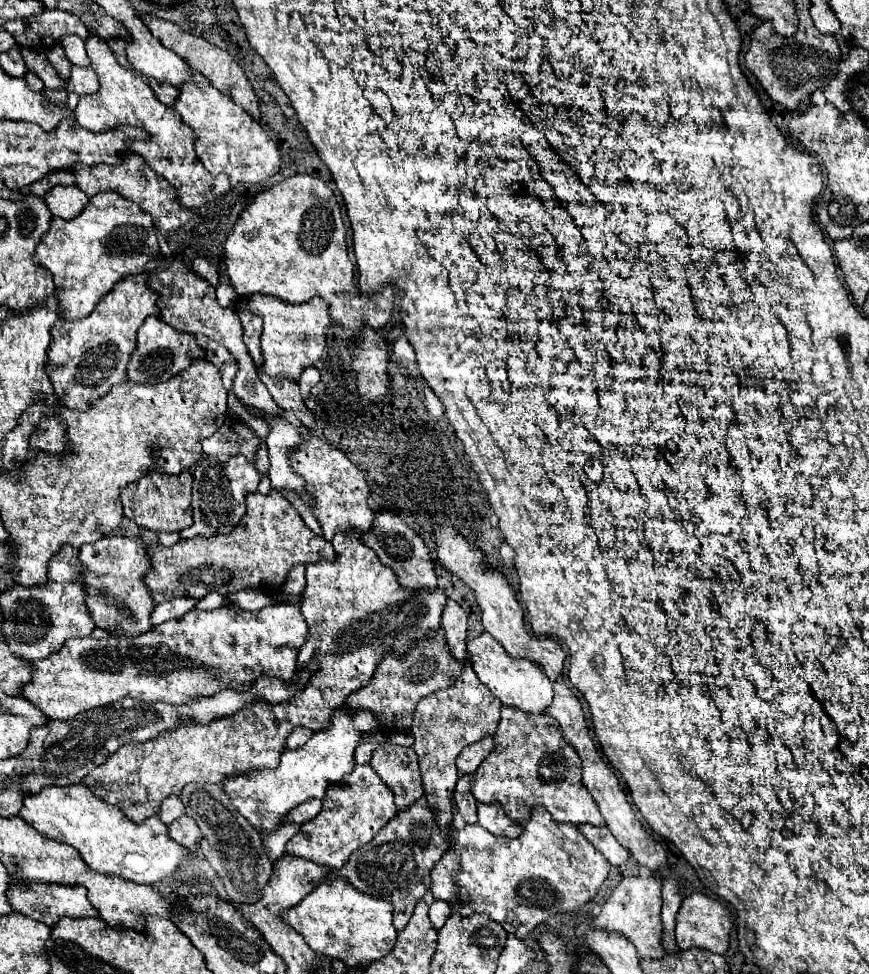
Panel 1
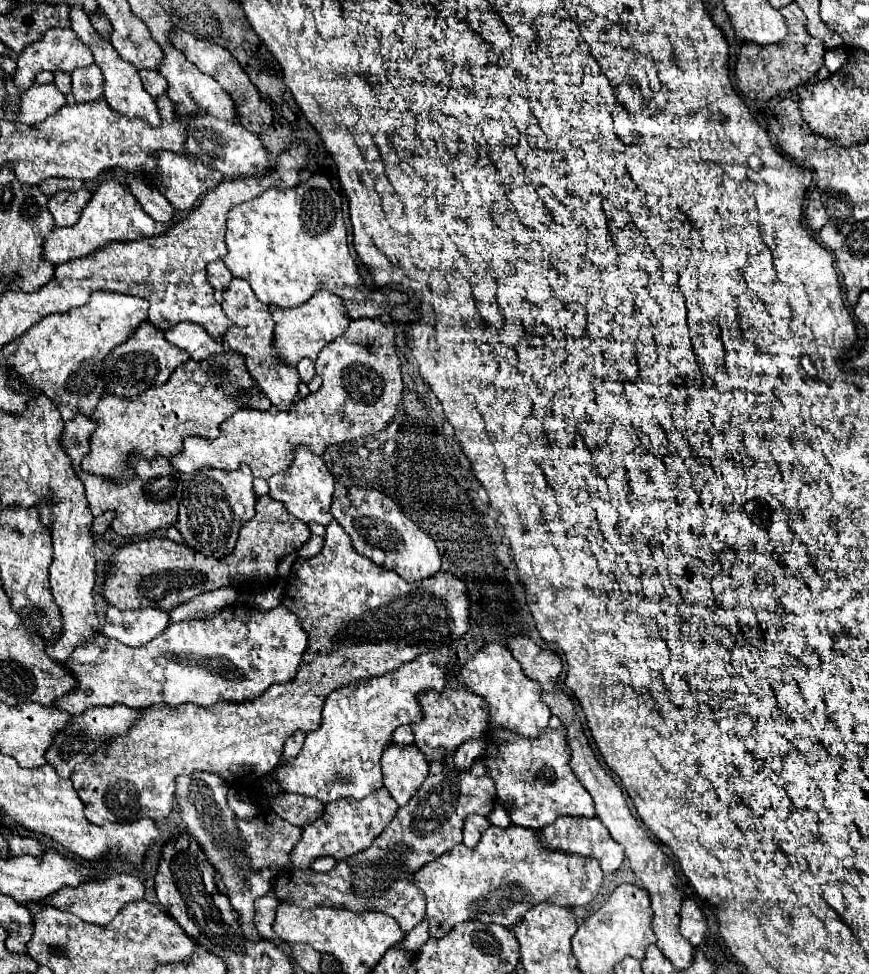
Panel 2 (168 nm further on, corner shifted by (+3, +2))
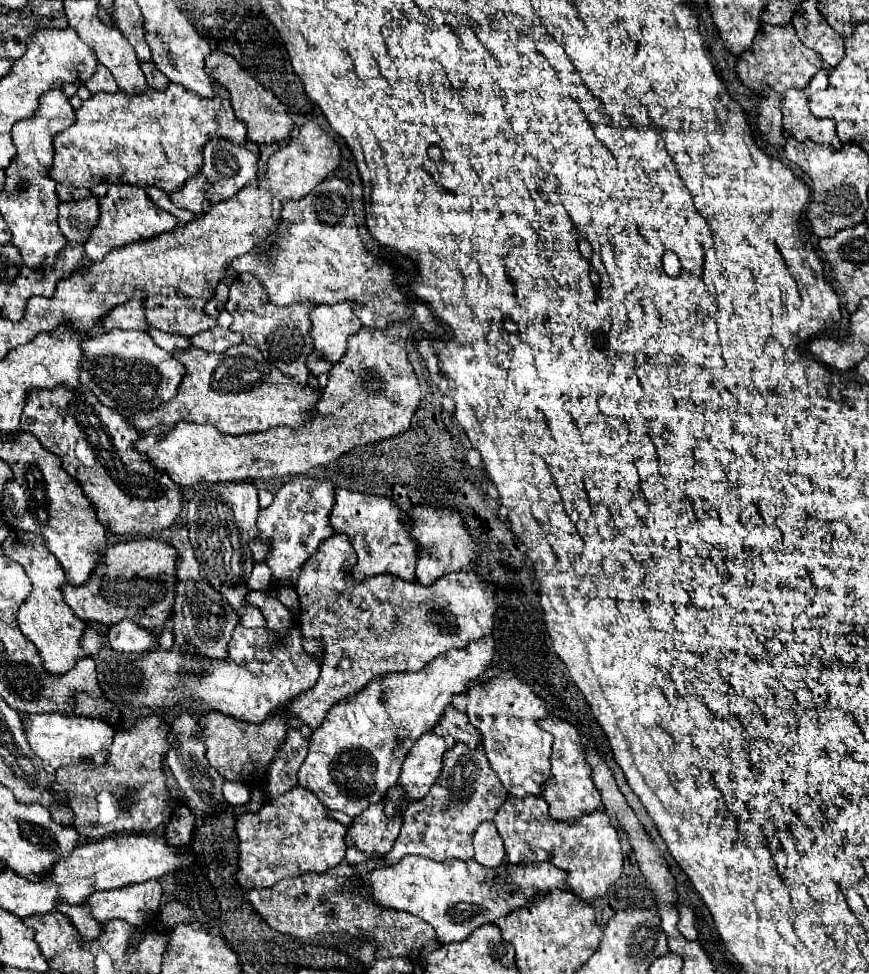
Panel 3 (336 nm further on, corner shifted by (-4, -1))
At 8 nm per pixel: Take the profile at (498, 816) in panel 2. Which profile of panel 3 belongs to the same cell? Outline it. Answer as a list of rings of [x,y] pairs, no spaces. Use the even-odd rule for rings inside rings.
[[[512,798],[494,816],[498,834],[504,840],[506,856],[510,864],[522,862],[550,862],[556,868],[566,870],[568,890],[582,898],[584,902],[596,900],[606,894],[608,886],[622,876],[624,856],[620,850],[620,840],[610,824],[606,812],[592,812],[572,820],[552,820],[548,804],[544,798]]]

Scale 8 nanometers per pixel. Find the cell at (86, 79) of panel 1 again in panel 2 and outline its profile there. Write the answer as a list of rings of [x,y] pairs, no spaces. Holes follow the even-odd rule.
[[[97,65],[73,71],[71,79],[73,79],[73,95],[77,101],[89,103],[103,97],[103,75]]]

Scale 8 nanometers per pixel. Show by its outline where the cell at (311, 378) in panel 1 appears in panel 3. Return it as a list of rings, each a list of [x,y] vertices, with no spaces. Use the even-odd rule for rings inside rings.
[[[314,350],[314,352],[310,354],[310,358],[308,358],[308,368],[310,368],[310,372],[312,372],[314,376],[320,376],[322,372],[328,372],[328,370],[332,368],[332,362],[324,362],[324,358],[320,356],[320,352]]]

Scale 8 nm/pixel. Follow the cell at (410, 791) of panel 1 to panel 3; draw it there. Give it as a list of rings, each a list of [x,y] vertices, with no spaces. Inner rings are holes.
[[[434,732],[422,734],[414,742],[400,772],[400,784],[404,786],[408,798],[420,800],[428,794],[428,790],[440,776],[444,752],[446,742],[442,736],[436,736]]]

